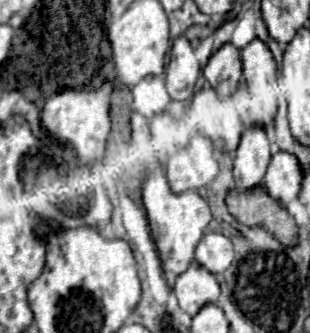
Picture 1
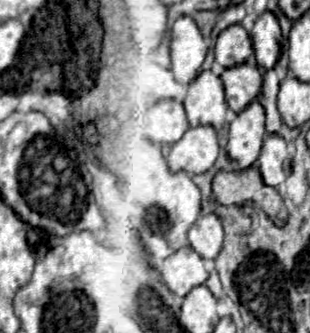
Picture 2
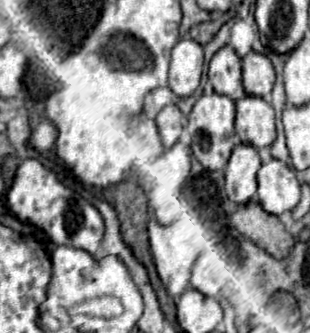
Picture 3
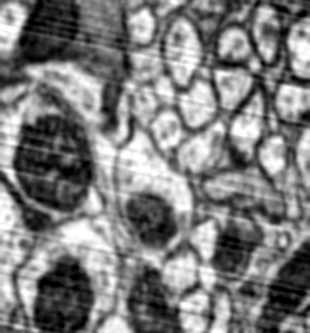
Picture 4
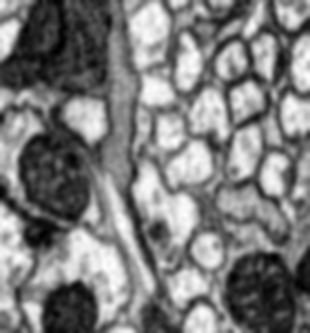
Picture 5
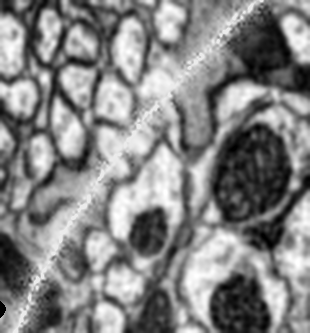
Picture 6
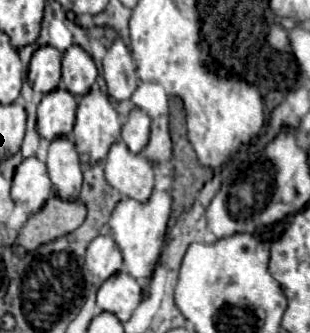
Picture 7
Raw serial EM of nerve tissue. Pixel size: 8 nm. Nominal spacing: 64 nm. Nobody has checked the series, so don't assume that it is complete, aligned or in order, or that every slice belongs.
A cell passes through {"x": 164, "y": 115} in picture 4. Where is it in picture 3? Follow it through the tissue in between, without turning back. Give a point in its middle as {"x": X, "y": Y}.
{"x": 169, "y": 121}

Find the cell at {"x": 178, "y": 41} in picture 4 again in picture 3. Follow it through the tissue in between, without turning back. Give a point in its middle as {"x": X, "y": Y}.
{"x": 187, "y": 63}

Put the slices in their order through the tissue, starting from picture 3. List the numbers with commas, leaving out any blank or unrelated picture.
3, 7, 1, 5, 2, 6, 4

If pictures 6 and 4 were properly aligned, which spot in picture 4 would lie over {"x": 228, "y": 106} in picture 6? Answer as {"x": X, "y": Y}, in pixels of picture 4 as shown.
{"x": 76, "y": 99}

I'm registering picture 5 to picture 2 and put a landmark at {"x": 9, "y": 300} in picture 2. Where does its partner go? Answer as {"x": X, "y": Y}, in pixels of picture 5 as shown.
{"x": 10, "y": 291}

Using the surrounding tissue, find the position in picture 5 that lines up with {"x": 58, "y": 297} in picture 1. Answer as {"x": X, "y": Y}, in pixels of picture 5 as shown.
{"x": 51, "y": 299}

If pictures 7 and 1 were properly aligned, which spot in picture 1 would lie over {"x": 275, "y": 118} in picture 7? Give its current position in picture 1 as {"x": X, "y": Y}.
{"x": 27, "y": 120}

